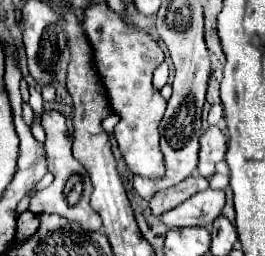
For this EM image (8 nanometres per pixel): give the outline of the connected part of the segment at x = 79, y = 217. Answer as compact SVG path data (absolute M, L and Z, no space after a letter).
M46 110L42 116L42 122L44 122L44 130L46 130L44 150L46 150L48 172L52 172L54 182L48 188L36 192L34 198L30 198L28 210L36 216L38 214L58 214L70 222L76 222L80 228L86 228L88 232L100 232L102 220L88 204L90 194L92 194L92 182L90 182L86 168L72 156L72 136L68 132L64 114L60 114L56 110Z

